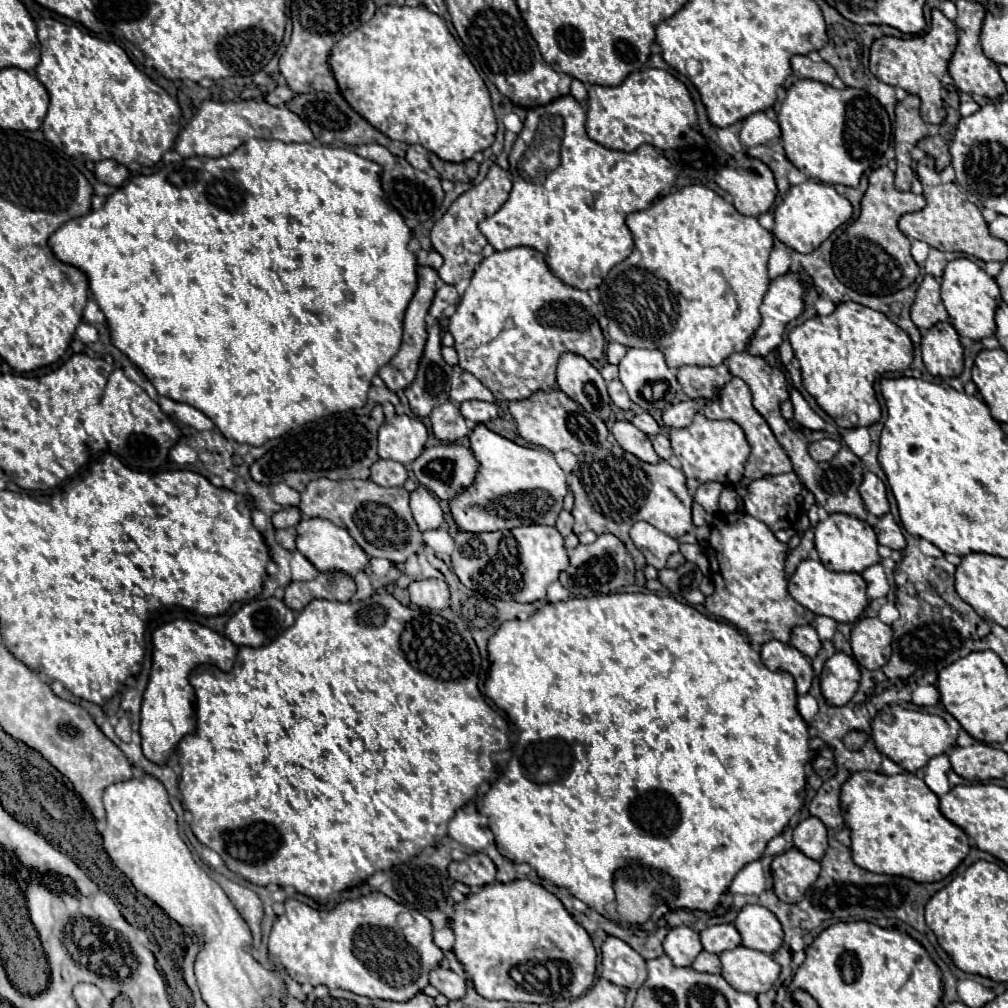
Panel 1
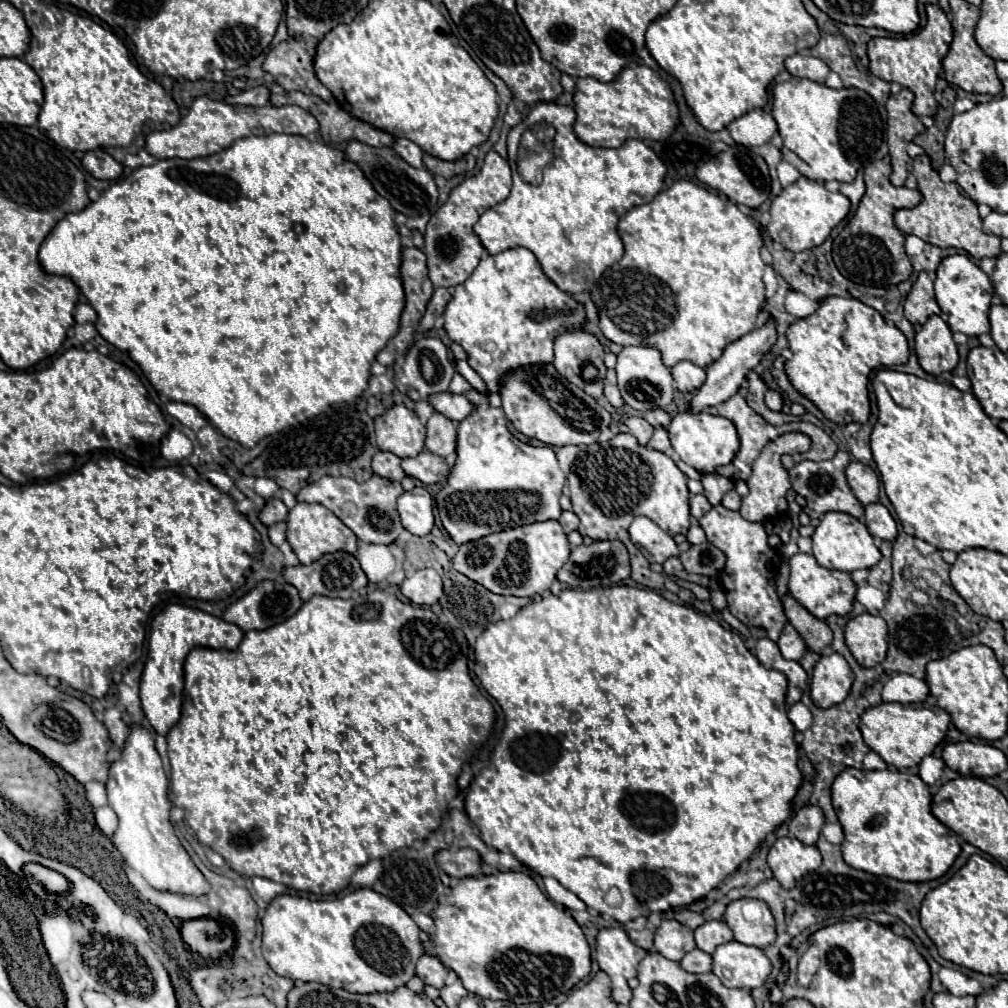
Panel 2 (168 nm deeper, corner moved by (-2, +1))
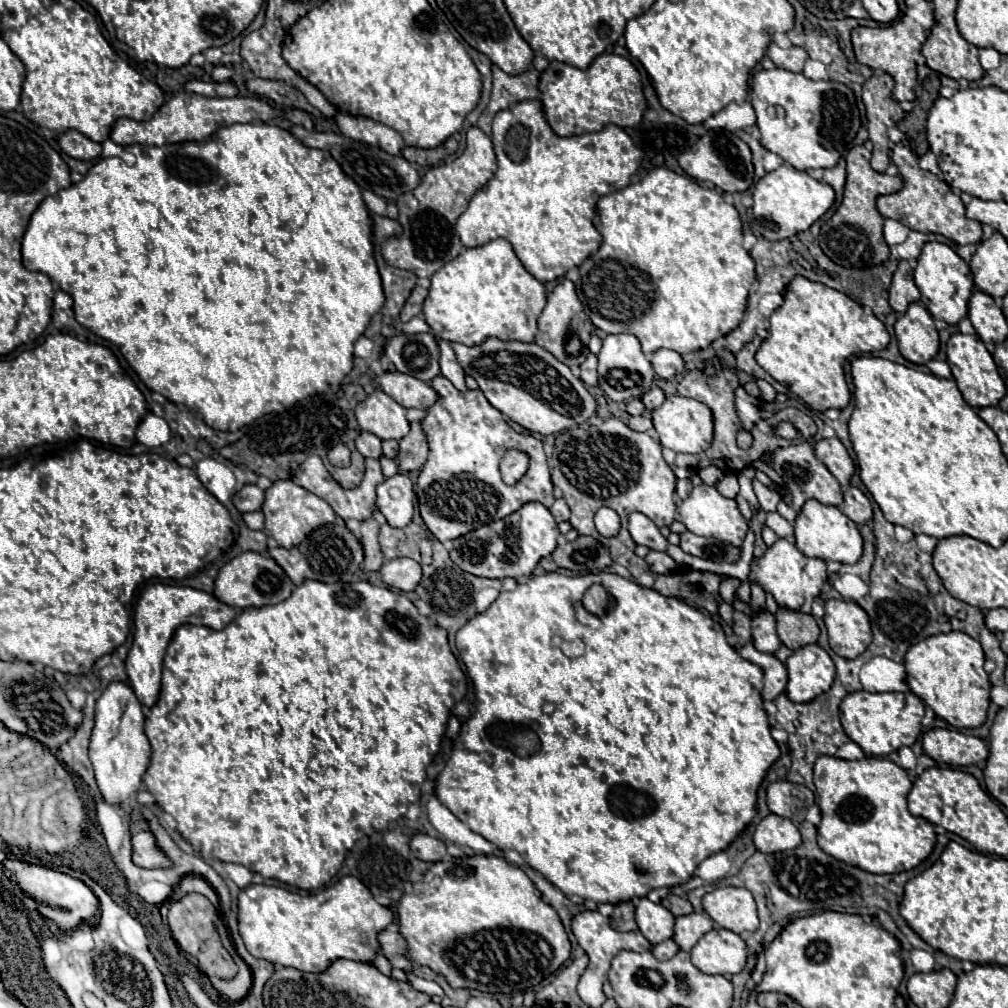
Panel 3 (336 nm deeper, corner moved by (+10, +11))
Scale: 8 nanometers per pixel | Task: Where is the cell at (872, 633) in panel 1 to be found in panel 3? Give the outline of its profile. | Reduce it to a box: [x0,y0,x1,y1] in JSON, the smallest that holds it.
[824,601,872,659]

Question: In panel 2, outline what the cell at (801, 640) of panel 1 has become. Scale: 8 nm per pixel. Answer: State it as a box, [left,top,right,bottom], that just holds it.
[778,623,808,661]

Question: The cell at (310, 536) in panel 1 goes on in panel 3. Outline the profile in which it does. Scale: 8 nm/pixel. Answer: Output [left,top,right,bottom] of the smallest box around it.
[262,479,334,549]

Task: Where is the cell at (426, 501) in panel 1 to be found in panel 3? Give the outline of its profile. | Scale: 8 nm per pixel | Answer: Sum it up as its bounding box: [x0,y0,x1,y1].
[376,473,414,527]

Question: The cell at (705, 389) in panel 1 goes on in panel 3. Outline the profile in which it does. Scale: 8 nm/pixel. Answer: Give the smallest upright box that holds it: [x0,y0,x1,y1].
[650,349,686,379]

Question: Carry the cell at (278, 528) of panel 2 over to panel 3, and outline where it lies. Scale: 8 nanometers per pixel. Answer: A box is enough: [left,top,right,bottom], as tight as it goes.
[242,511,264,529]

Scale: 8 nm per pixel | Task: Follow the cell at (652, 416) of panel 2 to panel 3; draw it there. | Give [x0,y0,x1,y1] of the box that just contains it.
[642,385,666,411]

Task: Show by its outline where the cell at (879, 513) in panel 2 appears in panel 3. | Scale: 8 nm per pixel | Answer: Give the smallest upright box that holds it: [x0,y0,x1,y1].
[842,487,872,525]

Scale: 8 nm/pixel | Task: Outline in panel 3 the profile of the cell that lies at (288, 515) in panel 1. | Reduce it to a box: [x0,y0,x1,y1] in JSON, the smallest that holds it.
[232,485,264,513]

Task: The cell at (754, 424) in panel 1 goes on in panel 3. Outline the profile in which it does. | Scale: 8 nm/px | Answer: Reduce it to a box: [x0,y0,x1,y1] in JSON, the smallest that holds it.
[676,369,816,473]

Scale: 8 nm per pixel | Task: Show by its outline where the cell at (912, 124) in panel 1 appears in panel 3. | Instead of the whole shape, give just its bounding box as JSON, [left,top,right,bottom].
[862,75,904,171]

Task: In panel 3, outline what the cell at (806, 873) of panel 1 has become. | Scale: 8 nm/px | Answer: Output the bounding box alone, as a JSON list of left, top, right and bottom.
[752,813,800,853]

